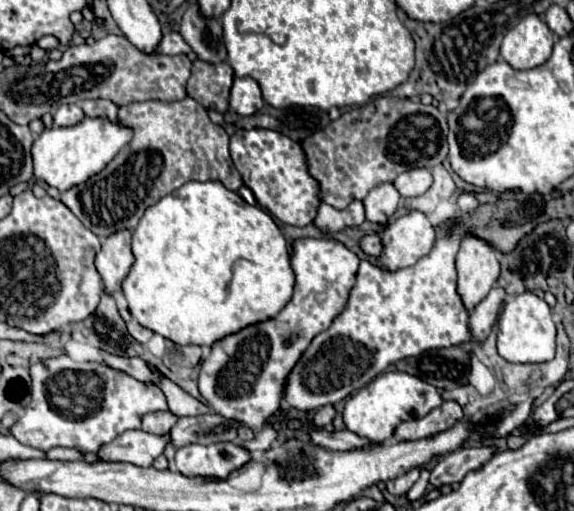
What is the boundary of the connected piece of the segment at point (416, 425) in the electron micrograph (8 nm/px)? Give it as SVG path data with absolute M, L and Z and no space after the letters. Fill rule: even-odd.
M443 401L441 407L433 409L431 413L427 413L421 419L413 419L413 421L405 421L403 425L399 425L399 429L395 429L395 441L407 441L407 439L423 439L423 437L431 437L437 435L439 431L449 429L455 421L463 419L463 409L457 401Z

